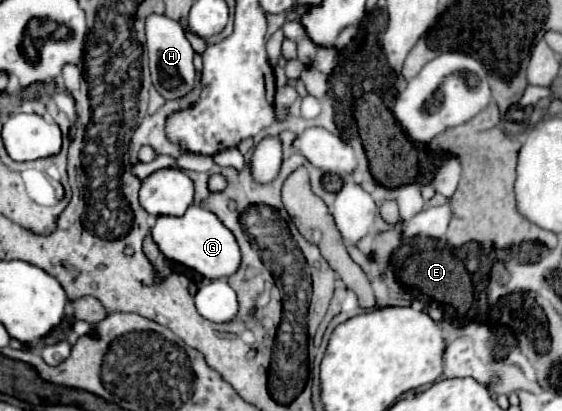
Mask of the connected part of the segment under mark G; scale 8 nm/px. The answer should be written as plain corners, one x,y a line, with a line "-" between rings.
190,205
182,217
158,217
152,227
152,237
166,259
182,263
208,279
234,275
242,259
232,231
212,211
200,205

